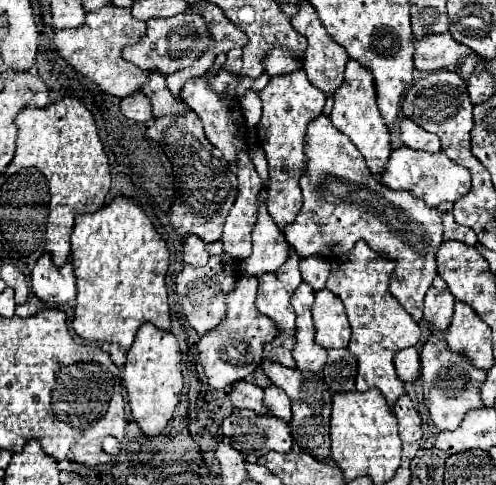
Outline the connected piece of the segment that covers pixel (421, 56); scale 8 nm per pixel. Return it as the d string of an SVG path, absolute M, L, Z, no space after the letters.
M449 32L427 34L419 40L413 38L413 44L413 64L419 72L437 72L441 68L455 66L459 56L467 56L467 52L471 52L469 48L463 48L463 44L457 44Z

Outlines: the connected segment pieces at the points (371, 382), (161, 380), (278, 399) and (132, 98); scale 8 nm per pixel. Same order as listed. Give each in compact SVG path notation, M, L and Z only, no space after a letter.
M359 242L351 252L331 262L331 274L327 280L327 288L341 298L351 322L349 350L359 360L357 390L359 392L367 392L369 388L381 390L389 408L393 408L395 402L407 394L405 384L395 374L393 354L401 348L415 346L421 336L419 326L411 320L407 310L389 292L389 278L393 268L395 262L379 256L367 244Z
M143 324L143 328L139 328L123 366L123 384L127 390L131 416L139 424L143 436L157 436L167 426L175 412L175 406L179 404L183 388L179 360L179 344L169 330L159 330L153 324Z
M269 386L265 388L265 396L263 396L263 404L267 406L269 414L281 420L291 420L291 402L287 398L287 394L277 388L277 386Z
M133 92L125 98L121 98L119 108L123 112L125 118L131 118L135 122L151 122L151 104L147 100L147 96L143 96L141 92Z

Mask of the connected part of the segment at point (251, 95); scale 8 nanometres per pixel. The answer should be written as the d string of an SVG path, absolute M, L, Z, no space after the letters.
M247 92L247 96L241 100L241 108L243 108L247 126L253 130L261 118L261 100L259 100L257 92Z

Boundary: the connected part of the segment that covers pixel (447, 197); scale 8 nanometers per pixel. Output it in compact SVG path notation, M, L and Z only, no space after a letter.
M407 146L395 148L389 156L389 162L381 174L381 184L391 190L407 190L413 196L425 200L429 206L437 206L441 202L455 202L459 196L465 196L471 188L471 174L467 168L461 168L453 160L447 160L441 152L435 156L419 150L411 150Z

